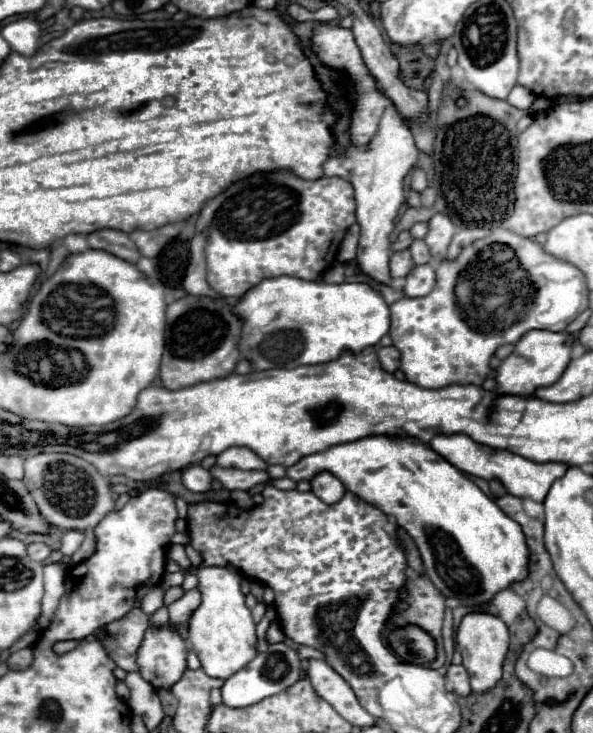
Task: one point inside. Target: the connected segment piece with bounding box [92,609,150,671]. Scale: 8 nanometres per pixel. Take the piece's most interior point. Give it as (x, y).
(120, 639)

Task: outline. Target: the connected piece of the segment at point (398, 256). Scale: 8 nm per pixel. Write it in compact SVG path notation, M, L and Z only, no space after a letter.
M408 249L392 253L392 257L390 257L390 273L392 273L392 277L406 277L412 267L414 267L414 263L412 263L412 257L410 257Z

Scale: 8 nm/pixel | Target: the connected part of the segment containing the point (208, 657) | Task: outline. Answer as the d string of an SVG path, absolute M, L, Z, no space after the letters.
M202 567L198 569L198 589L202 591L202 603L190 617L188 641L198 655L206 675L216 679L228 679L238 669L248 665L258 649L256 623L250 609L244 605L244 593L240 591L242 573L236 567Z

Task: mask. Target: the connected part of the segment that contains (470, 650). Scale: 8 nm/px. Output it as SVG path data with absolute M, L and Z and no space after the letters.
M470 613L462 619L458 633L456 633L456 643L464 659L464 667L470 673L470 685L474 693L486 693L490 691L500 679L502 679L502 665L508 653L508 627L502 619L486 613Z

